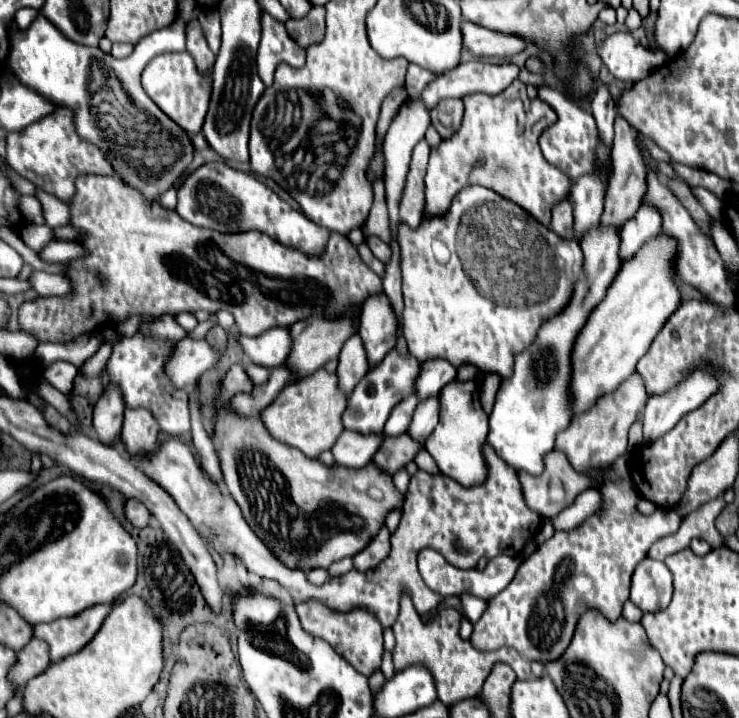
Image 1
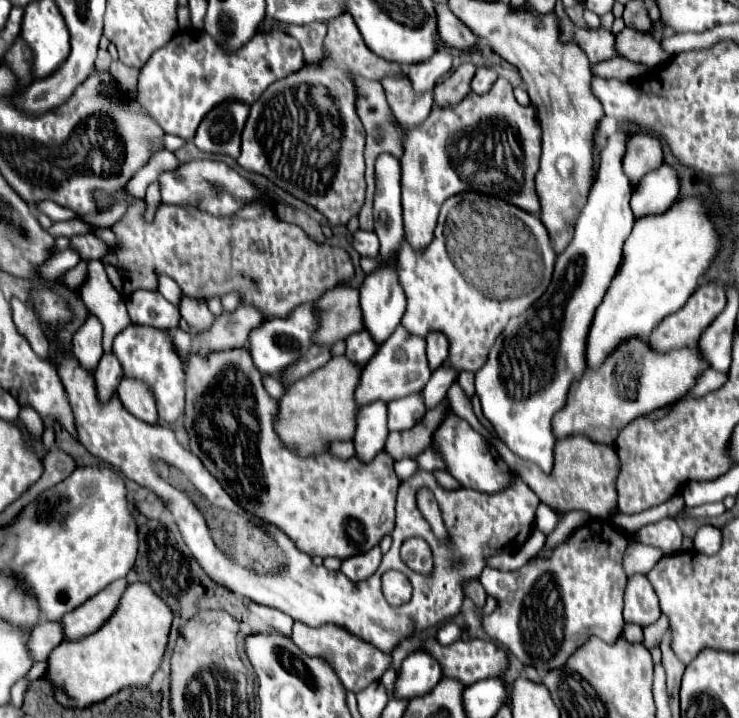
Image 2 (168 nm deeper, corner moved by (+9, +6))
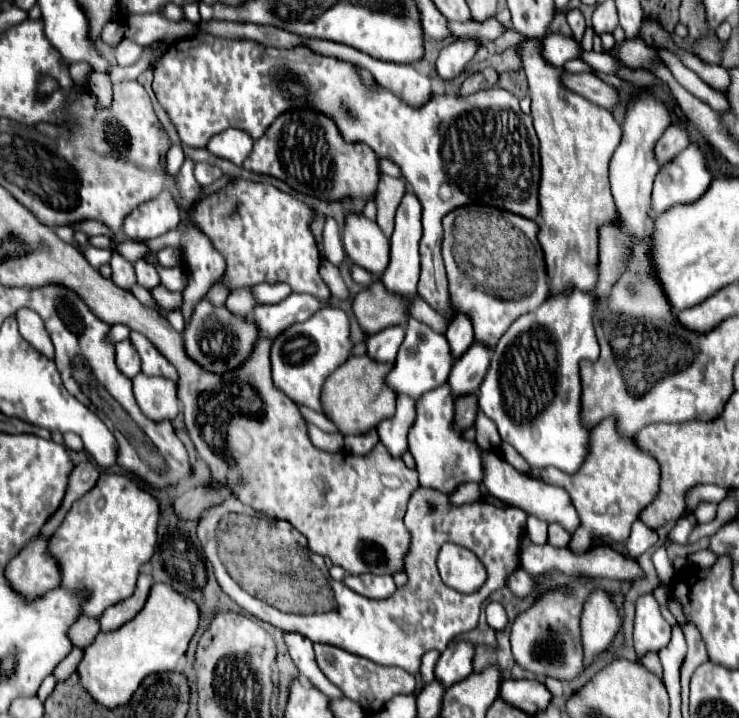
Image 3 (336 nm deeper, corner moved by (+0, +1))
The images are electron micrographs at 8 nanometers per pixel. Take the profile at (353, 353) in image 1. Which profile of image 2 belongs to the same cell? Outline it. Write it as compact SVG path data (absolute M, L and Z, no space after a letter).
M359 331L359 333L353 333L345 339L347 343L347 351L345 351L345 357L363 367L365 361L369 361L369 357L373 357L373 353L377 351L377 345L373 345L373 339L369 337L369 333L365 331Z

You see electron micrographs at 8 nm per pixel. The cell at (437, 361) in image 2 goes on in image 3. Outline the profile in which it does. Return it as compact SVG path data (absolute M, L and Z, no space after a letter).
M456 314L446 330L446 338L450 342L452 354L456 358L462 356L470 348L470 344L474 342L474 328L472 328L470 318L466 314Z

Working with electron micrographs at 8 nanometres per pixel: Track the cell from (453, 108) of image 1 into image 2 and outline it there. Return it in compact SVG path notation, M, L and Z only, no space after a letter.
M463 63L447 79L443 79L439 85L435 85L435 91L433 91L435 107L457 105L469 93L469 81L471 81L473 73L475 73L475 65Z

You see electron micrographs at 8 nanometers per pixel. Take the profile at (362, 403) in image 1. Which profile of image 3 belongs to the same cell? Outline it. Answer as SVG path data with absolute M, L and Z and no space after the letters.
M412 318L406 326L406 338L398 350L394 368L388 374L386 382L398 394L408 394L412 398L420 398L424 392L438 388L442 382L446 382L452 366L454 366L454 356L450 352L450 344L448 344L446 336L434 332L430 326L424 326L422 322Z

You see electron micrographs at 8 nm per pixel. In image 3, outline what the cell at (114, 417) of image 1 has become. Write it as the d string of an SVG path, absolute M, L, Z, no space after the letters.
M130 340L116 344L116 366L128 378L134 378L140 372L140 358L138 358L138 352L134 350Z

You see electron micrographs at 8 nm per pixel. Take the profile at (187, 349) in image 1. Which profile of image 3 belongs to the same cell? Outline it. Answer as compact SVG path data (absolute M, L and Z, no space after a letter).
M290 294L280 304L260 304L254 308L254 320L258 322L260 336L276 338L282 330L296 322L306 322L312 314L330 306L330 300L320 300L310 294Z

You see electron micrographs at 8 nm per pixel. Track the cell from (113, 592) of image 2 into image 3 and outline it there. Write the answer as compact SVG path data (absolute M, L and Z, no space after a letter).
M140 574L138 578L138 584L136 584L136 590L130 598L122 600L120 604L114 604L110 606L110 610L106 610L102 616L100 616L100 626L104 632L108 630L116 630L118 626L122 626L124 622L128 622L130 618L134 618L142 606L146 604L146 598L150 594L150 588L152 588L154 580L150 574Z

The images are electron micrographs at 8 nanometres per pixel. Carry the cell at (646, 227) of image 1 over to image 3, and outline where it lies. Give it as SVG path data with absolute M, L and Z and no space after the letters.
M690 144L682 154L678 154L672 162L668 162L660 168L656 182L654 182L654 192L652 192L654 214L658 216L658 214L670 210L672 206L696 202L708 190L710 182L712 182L712 170L706 160L706 154L696 144Z

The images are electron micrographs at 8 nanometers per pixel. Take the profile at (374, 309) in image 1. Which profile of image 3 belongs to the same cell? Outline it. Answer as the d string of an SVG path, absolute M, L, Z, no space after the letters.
M406 192L398 206L396 228L390 238L390 266L386 268L386 274L382 274L384 286L390 288L394 294L402 294L406 298L412 298L416 294L416 284L420 276L420 254L418 254L420 238L422 238L422 204L414 192Z

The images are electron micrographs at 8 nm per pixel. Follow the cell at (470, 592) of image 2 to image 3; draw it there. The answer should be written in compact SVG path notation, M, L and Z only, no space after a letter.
M490 602L490 604L486 606L486 620L488 620L488 624L490 624L496 632L502 632L502 630L506 628L506 624L508 624L508 616L506 616L506 610L502 608L502 604Z

